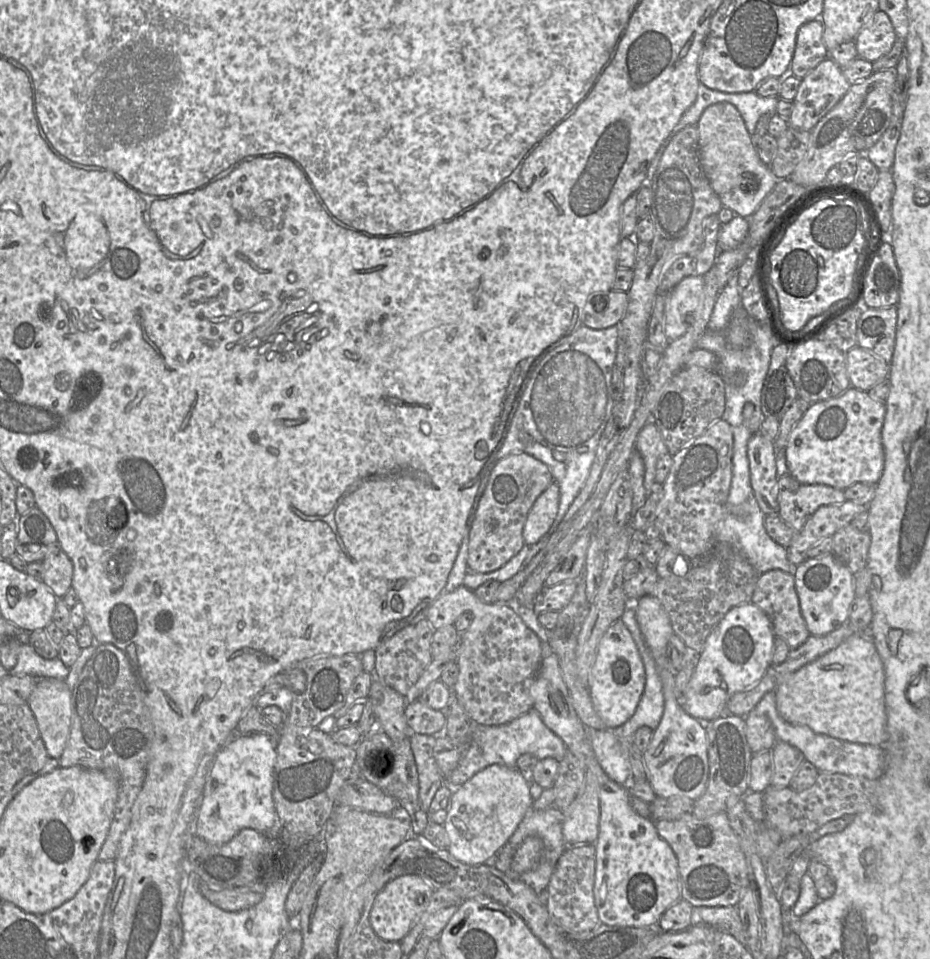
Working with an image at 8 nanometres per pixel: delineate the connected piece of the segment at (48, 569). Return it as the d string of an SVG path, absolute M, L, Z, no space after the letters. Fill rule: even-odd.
M58 545L43 559L42 581L52 590L57 598L72 588L74 567L69 556Z

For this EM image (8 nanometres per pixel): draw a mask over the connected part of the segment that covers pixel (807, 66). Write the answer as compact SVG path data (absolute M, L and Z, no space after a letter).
M820 19L809 21L799 28L790 66L792 74L797 78L804 78L829 57L829 51L823 42L823 29Z

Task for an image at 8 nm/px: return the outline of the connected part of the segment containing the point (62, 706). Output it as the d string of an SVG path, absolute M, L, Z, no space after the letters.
M46 678L28 698L48 756L59 759L65 749L71 726L71 689L65 681Z

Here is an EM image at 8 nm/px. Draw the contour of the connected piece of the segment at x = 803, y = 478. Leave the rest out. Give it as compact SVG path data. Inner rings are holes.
M852 386L838 397L811 404L788 440L785 458L789 474L802 484L824 484L841 491L857 483L876 485L885 464L882 443L885 416L885 402L874 400L867 392Z

